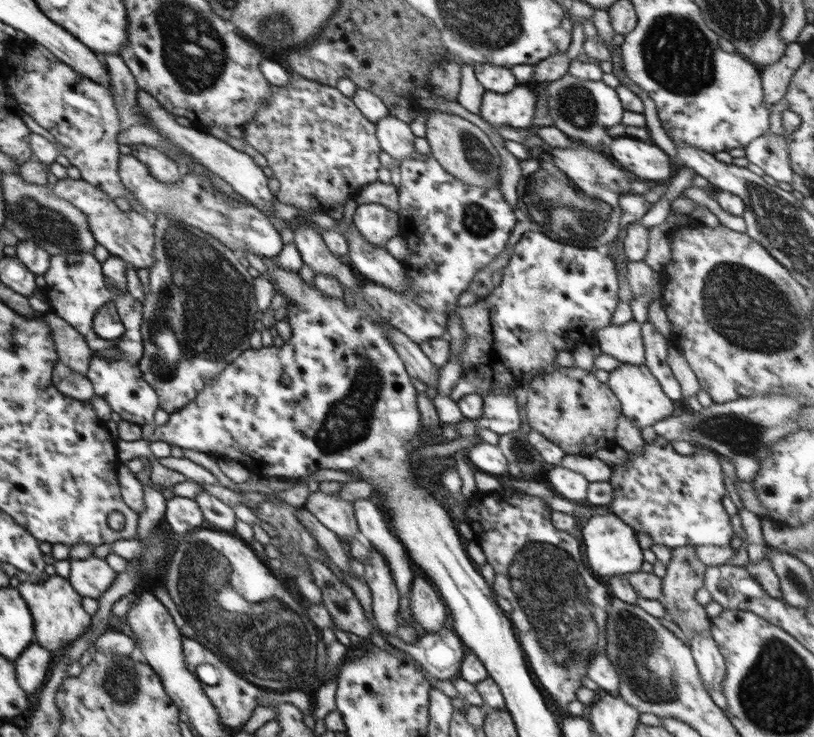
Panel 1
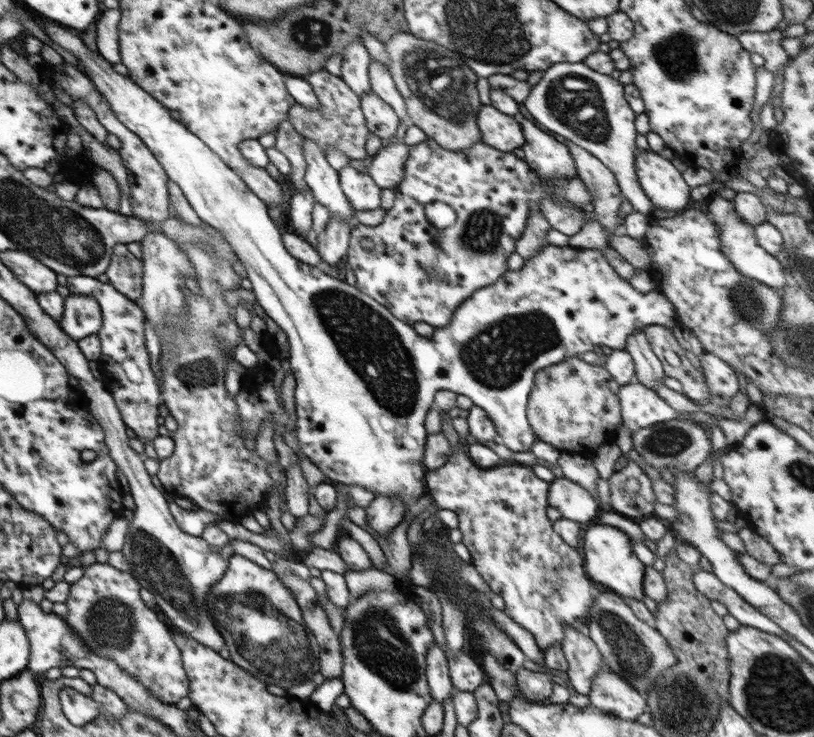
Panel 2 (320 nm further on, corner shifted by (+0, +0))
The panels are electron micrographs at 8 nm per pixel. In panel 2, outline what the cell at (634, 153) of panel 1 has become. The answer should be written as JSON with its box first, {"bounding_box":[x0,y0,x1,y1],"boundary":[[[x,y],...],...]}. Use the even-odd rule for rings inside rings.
{"bounding_box":[636,150,691,210],"boundary":[[[637,150],[636,174],[646,196],[660,210],[685,210],[691,203],[691,186],[682,173],[652,150]]]}

